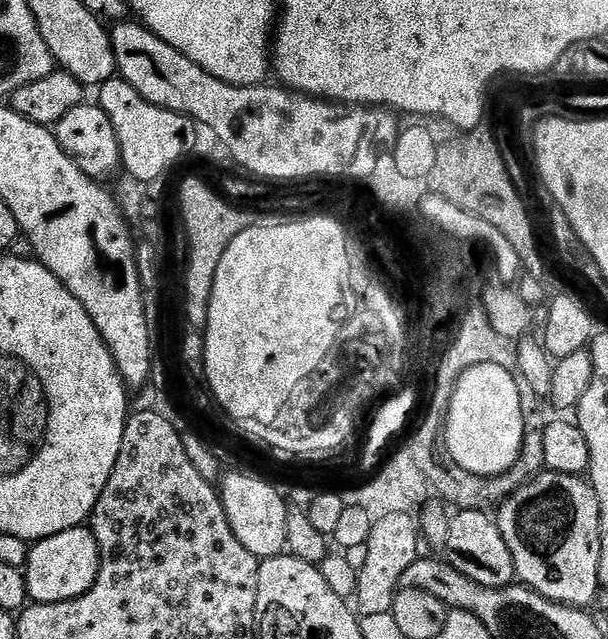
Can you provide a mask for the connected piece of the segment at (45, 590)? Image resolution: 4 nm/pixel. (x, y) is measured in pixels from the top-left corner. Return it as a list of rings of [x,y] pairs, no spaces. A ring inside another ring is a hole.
[[[86,525],[57,532],[45,540],[30,547],[25,573],[27,575],[27,592],[32,603],[64,602],[88,594],[97,580],[101,565],[99,545],[95,531]]]

